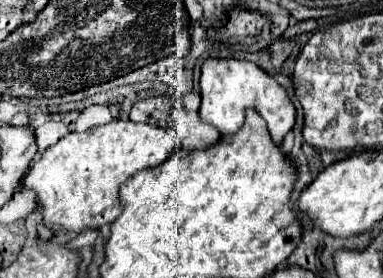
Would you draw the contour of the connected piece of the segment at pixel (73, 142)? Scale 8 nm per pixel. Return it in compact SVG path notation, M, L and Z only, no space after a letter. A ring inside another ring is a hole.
M113 120L105 126L91 128L83 134L71 132L65 138L61 138L55 146L47 148L29 168L27 176L23 176L21 186L25 190L35 192L37 210L41 212L41 224L55 234L57 230L63 230L69 236L77 236L85 230L99 230L105 224L111 224L119 216L119 186L125 184L135 172L141 172L145 168L153 168L163 164L177 149L177 136L173 130L155 128L149 124L135 124L131 120Z

